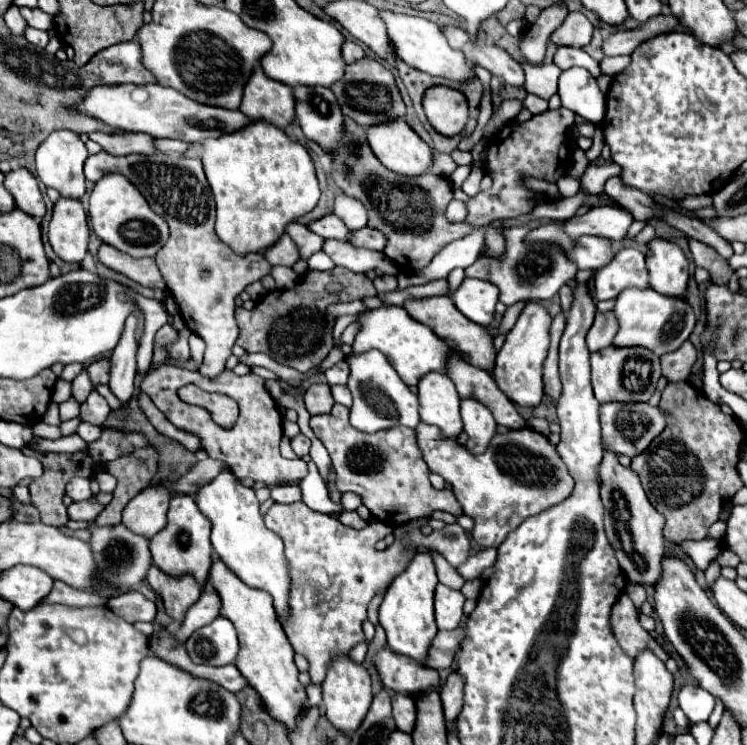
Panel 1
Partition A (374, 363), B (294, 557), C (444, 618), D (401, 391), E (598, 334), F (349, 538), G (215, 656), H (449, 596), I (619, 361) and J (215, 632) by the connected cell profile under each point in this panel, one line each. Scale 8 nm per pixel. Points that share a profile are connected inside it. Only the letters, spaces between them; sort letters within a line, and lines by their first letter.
A D
B F
C H
E
G J
I

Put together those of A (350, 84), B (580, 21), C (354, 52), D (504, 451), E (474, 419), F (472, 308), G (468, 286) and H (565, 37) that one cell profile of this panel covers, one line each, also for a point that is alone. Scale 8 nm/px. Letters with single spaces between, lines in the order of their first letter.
A
B H
C
D
E
F G

